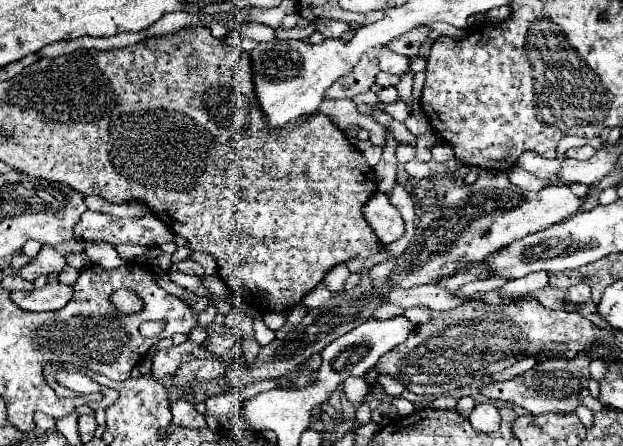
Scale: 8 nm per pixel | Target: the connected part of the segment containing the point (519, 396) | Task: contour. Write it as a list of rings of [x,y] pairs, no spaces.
[[[581,351],[581,355],[575,355],[573,359],[549,359],[549,361],[537,361],[533,369],[527,373],[513,377],[509,381],[493,381],[485,387],[481,387],[481,395],[489,399],[499,399],[507,403],[515,403],[523,409],[527,409],[533,415],[539,413],[573,413],[577,405],[587,405],[591,411],[599,411],[599,399],[595,399],[589,389],[589,351]]]

